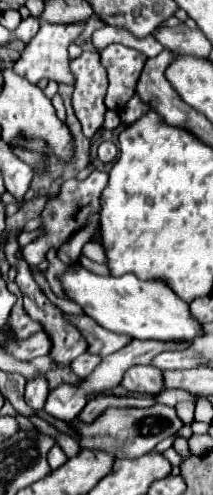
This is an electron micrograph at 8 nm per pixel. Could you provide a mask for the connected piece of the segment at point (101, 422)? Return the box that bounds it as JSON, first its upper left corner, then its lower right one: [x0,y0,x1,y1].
[72,404,184,458]

